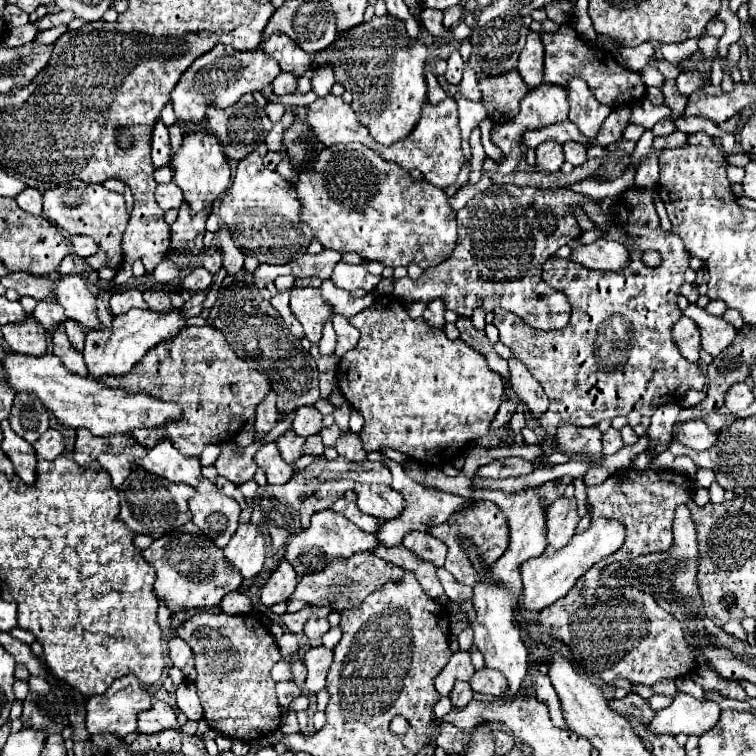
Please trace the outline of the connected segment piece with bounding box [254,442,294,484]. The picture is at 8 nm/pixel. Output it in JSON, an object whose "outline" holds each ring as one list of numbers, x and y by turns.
{"outline":[[276,442,262,444,260,450,254,454,254,462,266,472,266,478,270,484,284,484,294,474,294,468,288,466,280,458,280,450,278,450]]}

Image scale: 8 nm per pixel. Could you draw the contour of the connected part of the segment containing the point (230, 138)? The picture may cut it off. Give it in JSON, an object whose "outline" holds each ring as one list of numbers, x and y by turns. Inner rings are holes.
{"outline":[[256,104,232,106,228,110,208,110,208,130,220,140,230,160,242,160,258,148,272,128,266,112],[254,132,254,140,250,134]]}

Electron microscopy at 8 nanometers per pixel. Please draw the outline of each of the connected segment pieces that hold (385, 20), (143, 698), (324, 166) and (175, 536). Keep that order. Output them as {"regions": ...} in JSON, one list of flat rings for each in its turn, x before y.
{"regions":[[[384,14,340,32,328,48,314,54,308,70,316,72,332,66,336,82,352,92,352,110,356,110,360,122,370,130,374,140,388,146,406,138,416,118,420,118,420,108,426,102,426,58,426,44,410,38,402,20]],[[130,676,118,678,104,694,96,694,86,700,86,730,90,736,94,734,112,734,116,738,126,738,134,732,134,714,140,710,148,710,152,706,152,698,144,688,140,688,138,680]],[[332,144,320,150,310,170,298,176,294,190,300,200,300,220,310,226,314,238,330,250,340,254,356,252,366,260,378,260,384,266,408,266,418,264,430,268,440,264,452,254,456,244,456,212,448,206,448,196,442,188,424,180,412,180,408,170,402,170,396,162,384,160,376,150,360,144]],[[192,522,154,540,152,546,142,550,142,556,156,568,154,592,158,594,158,598,166,600,172,612,192,608,212,608,228,592,238,590,242,584,240,574,232,574,232,570,228,570,222,550,218,550,210,542,210,538,204,536]]]}

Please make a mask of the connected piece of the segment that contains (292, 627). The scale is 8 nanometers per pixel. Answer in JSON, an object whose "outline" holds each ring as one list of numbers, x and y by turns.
{"outline":[[306,606,294,614,282,614,282,624,292,632,292,634,302,634,304,630,304,624,308,620,308,616,314,616,314,618,322,618,322,616,328,616,330,610,326,608,318,608,318,606]]}

